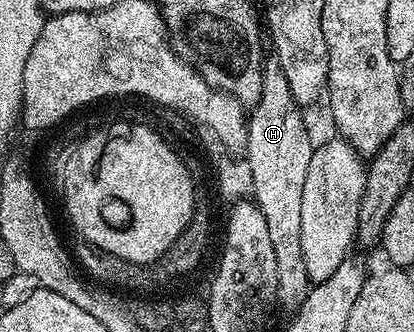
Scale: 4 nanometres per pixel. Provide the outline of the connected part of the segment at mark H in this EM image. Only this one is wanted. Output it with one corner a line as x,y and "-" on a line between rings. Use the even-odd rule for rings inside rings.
274,56
267,57
264,61
262,92
248,118
248,140
244,152
254,179
252,196
266,218
266,224
269,225
270,244
273,245
274,258
277,261
277,301
281,307
288,309
288,312
299,310
301,304
305,302
312,282
306,272
302,255
302,193
315,145
310,138
302,114
302,108
290,92
289,81
281,70
279,60

